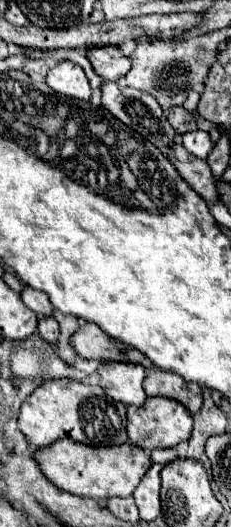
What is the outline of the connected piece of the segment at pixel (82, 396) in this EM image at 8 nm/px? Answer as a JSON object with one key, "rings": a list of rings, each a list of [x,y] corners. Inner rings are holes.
{"rings":[[[56,379],[42,383],[20,409],[20,431],[38,449],[50,447],[58,439],[72,439],[92,447],[122,445],[128,441],[126,407],[110,401],[100,385],[84,385],[72,379]]]}

